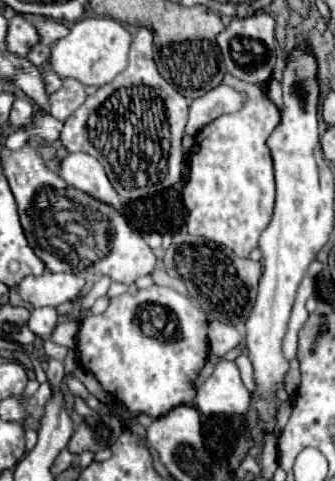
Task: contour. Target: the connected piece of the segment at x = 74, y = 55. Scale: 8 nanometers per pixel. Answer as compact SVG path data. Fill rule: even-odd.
M108 16L82 18L74 22L68 36L52 44L50 66L60 78L76 78L86 86L104 86L114 80L128 66L128 48L132 44L130 32L116 20Z

